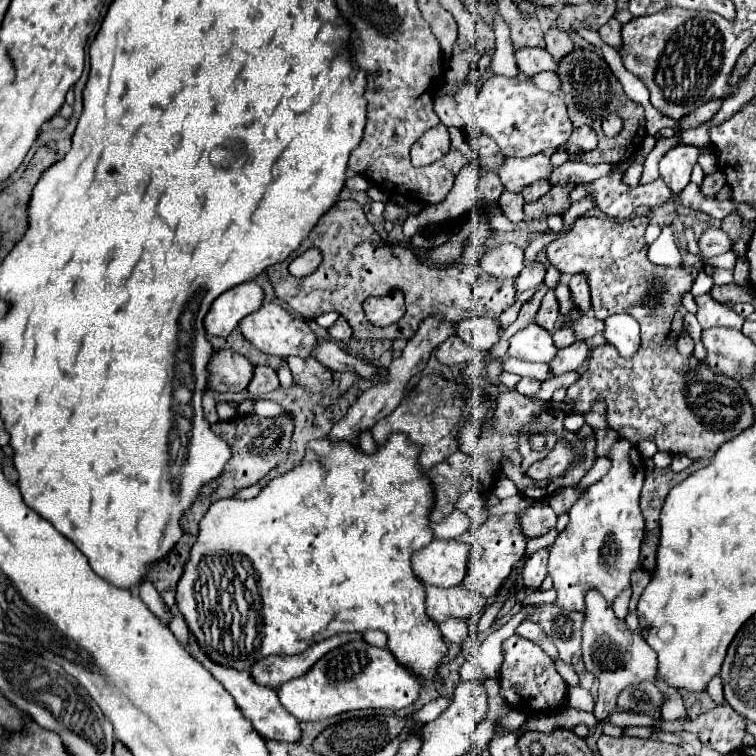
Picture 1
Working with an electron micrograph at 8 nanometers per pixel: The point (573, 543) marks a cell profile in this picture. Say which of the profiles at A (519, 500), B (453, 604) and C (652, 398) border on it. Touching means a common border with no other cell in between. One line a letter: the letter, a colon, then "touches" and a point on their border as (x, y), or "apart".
A: apart
B: apart
C: touches (628, 440)

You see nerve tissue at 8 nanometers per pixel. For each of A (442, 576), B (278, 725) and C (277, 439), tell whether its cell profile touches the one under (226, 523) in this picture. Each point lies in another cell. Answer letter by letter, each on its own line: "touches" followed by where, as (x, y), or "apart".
A: touches (412, 567)
B: touches (212, 660)
C: touches (206, 511)

